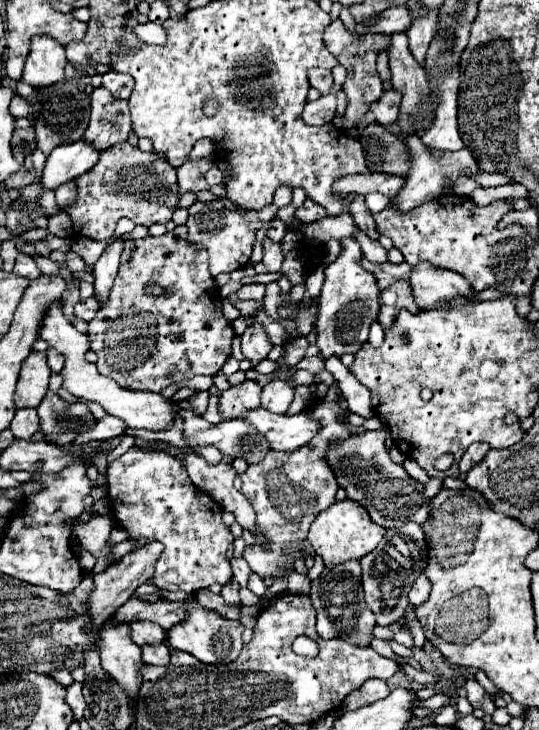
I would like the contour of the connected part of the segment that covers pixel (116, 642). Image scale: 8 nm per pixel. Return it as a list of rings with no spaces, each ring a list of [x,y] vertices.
[[[106,622],[100,634],[100,660],[102,668],[122,686],[122,690],[132,698],[138,694],[142,678],[138,678],[138,670],[142,668],[140,646],[136,646],[130,638],[130,624],[114,626],[114,622]]]

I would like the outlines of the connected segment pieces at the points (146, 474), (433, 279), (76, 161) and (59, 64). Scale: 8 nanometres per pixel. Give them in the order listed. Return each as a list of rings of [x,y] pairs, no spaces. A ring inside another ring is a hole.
[[[132,446],[110,464],[106,476],[108,506],[116,524],[128,532],[128,540],[136,540],[136,546],[146,546],[146,542],[164,544],[162,558],[158,558],[148,584],[160,590],[184,590],[190,594],[216,582],[224,586],[232,580],[226,550],[234,536],[222,520],[222,508],[190,482],[184,466],[174,456]]]
[[[420,262],[414,266],[414,274],[410,274],[410,286],[414,290],[416,304],[422,310],[440,308],[442,300],[452,300],[456,296],[474,300],[470,296],[472,288],[468,286],[466,278],[462,278],[458,272],[442,270],[430,262]]]
[[[84,140],[56,146],[46,158],[40,178],[42,186],[46,186],[46,190],[56,190],[58,186],[78,178],[98,162],[98,154],[100,152],[92,150]]]
[[[38,34],[30,40],[30,54],[26,58],[22,80],[34,88],[58,84],[64,80],[66,62],[64,46],[48,34]]]

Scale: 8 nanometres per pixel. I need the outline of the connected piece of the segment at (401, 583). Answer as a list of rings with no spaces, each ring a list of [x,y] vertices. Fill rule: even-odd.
[[[408,522],[402,528],[386,530],[386,536],[382,538],[382,542],[360,560],[360,566],[364,572],[362,574],[364,576],[364,600],[368,608],[376,614],[376,620],[380,626],[394,624],[402,618],[404,610],[410,604],[408,592],[414,580],[418,578],[418,574],[422,574],[422,570],[426,568],[426,564],[428,564],[428,544],[426,544],[422,526],[416,522]],[[384,592],[388,592],[386,600],[384,600]]]

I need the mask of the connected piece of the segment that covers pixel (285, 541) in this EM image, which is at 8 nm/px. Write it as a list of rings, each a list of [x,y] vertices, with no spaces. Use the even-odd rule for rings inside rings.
[[[334,384],[334,386],[330,386],[328,396],[322,398],[320,404],[316,404],[314,408],[308,410],[312,418],[322,422],[322,430],[318,430],[318,434],[314,436],[310,446],[302,446],[290,454],[270,450],[260,464],[248,466],[248,470],[242,474],[242,480],[244,480],[242,494],[246,496],[246,500],[252,504],[254,512],[256,512],[258,532],[266,538],[266,540],[258,540],[258,536],[256,536],[254,544],[244,548],[242,558],[250,564],[252,572],[258,574],[262,580],[268,576],[272,576],[276,580],[262,596],[264,602],[274,600],[288,590],[288,586],[286,586],[288,572],[294,570],[294,562],[298,558],[304,560],[308,556],[300,542],[306,540],[308,528],[314,522],[314,518],[336,502],[338,484],[336,484],[336,478],[334,478],[330,466],[324,460],[324,454],[330,446],[340,444],[342,440],[346,440],[350,436],[346,422],[336,420],[338,412],[342,412],[336,396],[338,396],[338,386]],[[264,546],[268,546],[270,550],[264,550]],[[284,546],[290,546],[296,552],[284,554]]]

